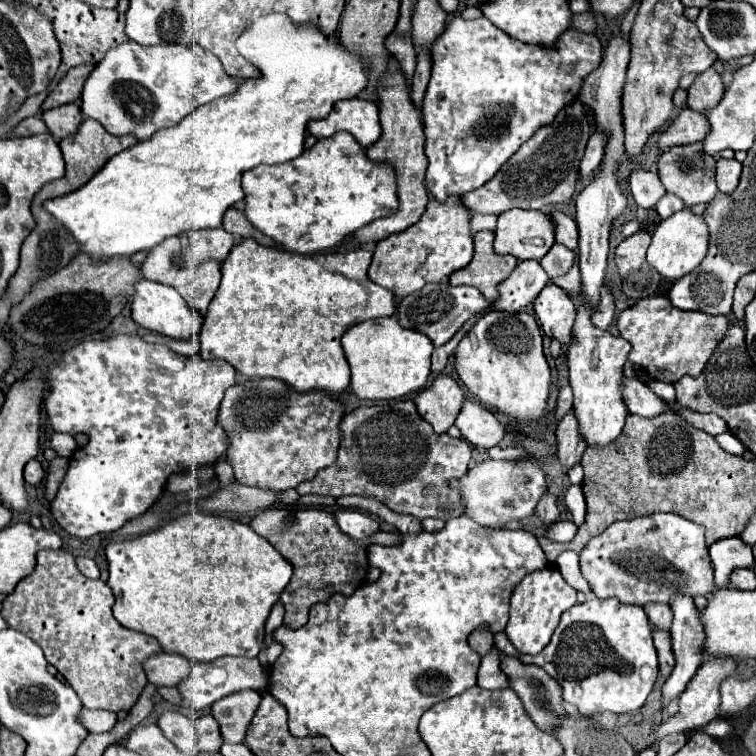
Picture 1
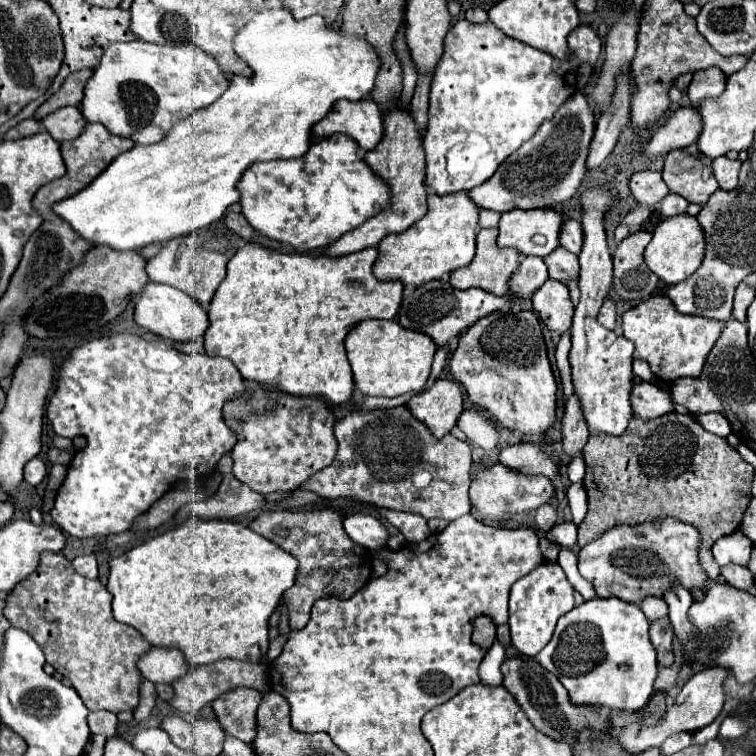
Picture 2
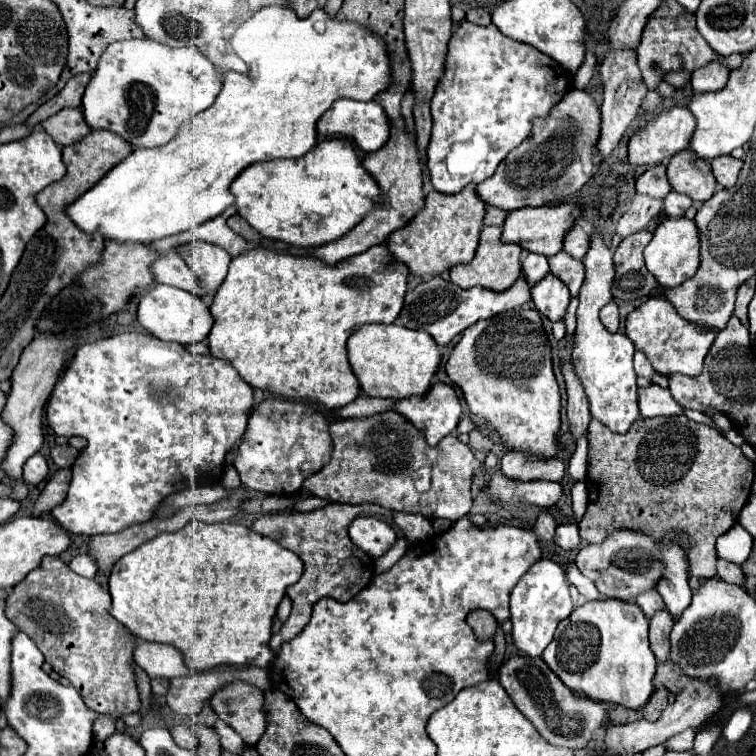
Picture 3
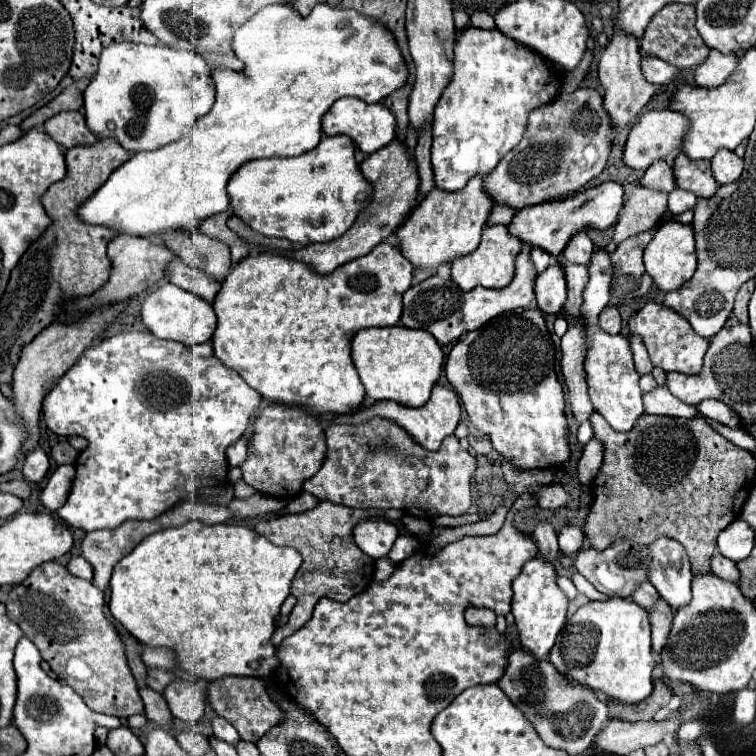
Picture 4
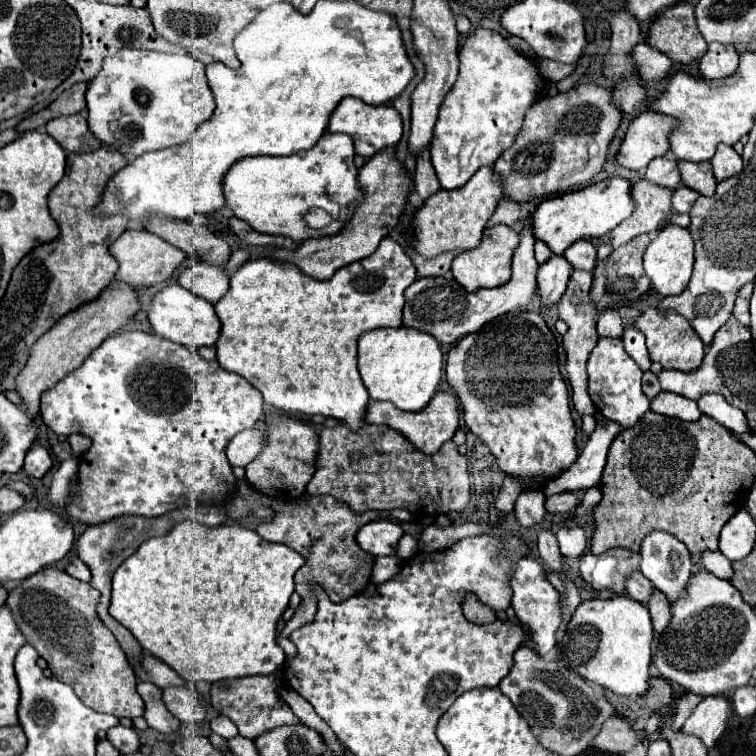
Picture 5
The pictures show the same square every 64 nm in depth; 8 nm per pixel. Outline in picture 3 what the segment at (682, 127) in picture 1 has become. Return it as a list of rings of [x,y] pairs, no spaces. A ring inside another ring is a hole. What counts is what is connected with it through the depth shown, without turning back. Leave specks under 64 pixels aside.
[[[672,108],[654,118],[644,130],[630,138],[628,160],[636,166],[652,166],[688,148],[696,130],[696,118],[688,108]]]

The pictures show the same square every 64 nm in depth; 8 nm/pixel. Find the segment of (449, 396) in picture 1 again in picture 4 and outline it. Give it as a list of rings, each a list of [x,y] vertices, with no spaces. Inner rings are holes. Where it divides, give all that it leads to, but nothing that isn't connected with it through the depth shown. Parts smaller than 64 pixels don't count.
[[[436,384],[432,388],[432,396],[430,400],[424,404],[424,406],[418,406],[418,408],[412,408],[412,406],[402,406],[398,402],[376,402],[372,404],[370,408],[366,410],[360,410],[360,412],[354,412],[350,415],[340,415],[335,418],[335,424],[361,424],[362,420],[370,420],[374,416],[382,416],[382,418],[388,418],[388,420],[394,420],[398,422],[402,428],[406,428],[406,432],[410,432],[426,450],[438,450],[440,448],[440,442],[450,436],[458,422],[460,422],[460,400],[456,396],[456,392],[452,388],[446,388],[446,386],[440,386]]]

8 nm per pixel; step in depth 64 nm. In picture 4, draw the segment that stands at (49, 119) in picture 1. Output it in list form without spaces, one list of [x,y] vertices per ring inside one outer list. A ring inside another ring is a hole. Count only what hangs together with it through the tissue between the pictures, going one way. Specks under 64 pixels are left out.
[[[60,112],[44,124],[44,130],[64,148],[92,144],[96,140],[92,130],[86,126],[82,112]]]

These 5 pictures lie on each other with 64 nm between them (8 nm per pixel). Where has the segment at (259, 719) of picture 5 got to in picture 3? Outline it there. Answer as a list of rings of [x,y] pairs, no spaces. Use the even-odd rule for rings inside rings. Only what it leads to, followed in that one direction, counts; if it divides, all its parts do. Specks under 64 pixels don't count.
[[[232,682],[214,694],[210,704],[218,718],[240,734],[248,746],[254,746],[264,734],[264,694],[256,686]]]

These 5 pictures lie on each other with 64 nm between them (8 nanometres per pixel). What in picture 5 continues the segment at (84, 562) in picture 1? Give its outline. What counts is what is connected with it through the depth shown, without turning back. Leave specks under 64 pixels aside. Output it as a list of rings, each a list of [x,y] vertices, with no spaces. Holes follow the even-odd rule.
[[[76,558],[76,560],[72,560],[70,562],[70,566],[66,568],[66,572],[70,574],[70,576],[74,576],[74,578],[78,578],[78,580],[84,580],[84,582],[90,582],[90,570],[88,570],[88,566],[80,560],[80,558]]]

